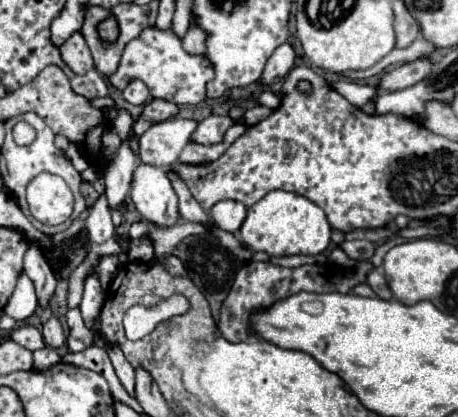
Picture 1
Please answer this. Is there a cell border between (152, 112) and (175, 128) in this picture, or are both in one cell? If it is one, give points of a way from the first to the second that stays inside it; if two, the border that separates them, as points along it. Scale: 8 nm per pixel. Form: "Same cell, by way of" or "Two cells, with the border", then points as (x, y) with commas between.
Two cells, with the border (141, 162), (139, 154), (140, 137), (151, 126), (176, 117)

